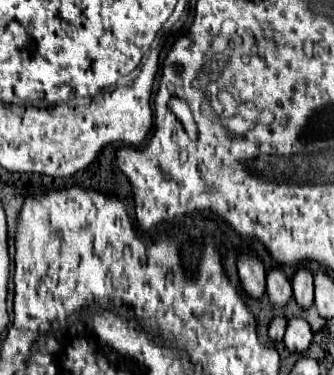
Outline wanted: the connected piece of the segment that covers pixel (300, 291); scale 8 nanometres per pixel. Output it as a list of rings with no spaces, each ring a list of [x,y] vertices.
[[[300,269],[292,277],[292,289],[294,289],[294,299],[300,307],[308,309],[314,303],[314,283],[312,283],[312,273],[308,269]]]

